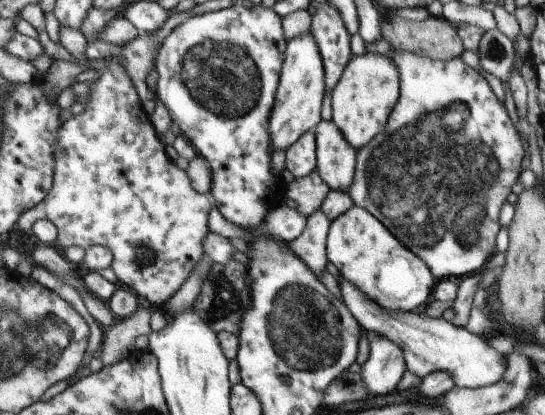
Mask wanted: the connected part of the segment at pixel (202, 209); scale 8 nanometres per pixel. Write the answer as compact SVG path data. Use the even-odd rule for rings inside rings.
M109 57L106 59L108 62L107 67L101 70L101 77L97 81L90 83L91 92L90 100L85 104L85 109L78 116L74 116L64 122L63 127L59 129L59 141L55 144L55 181L53 189L50 194L38 205L23 213L23 217L19 219L17 228L27 235L33 234L33 225L41 219L49 219L57 225L59 229L59 239L57 239L57 245L60 249L63 247L69 247L70 245L77 245L82 247L85 251L93 245L105 245L113 251L114 260L112 263L112 271L116 274L117 280L120 283L125 283L129 289L139 295L139 298L143 303L150 305L154 309L161 307L162 303L169 301L179 288L187 279L199 260L204 255L204 245L206 237L209 235L209 215L211 209L215 205L211 203L211 199L203 193L199 193L195 189L194 184L190 179L188 170L179 169L167 155L165 151L165 144L160 138L157 128L154 126L154 122L150 112L146 110L143 103L140 103L137 87L135 83L131 81L129 72L125 69L125 65L121 63L119 57Z

